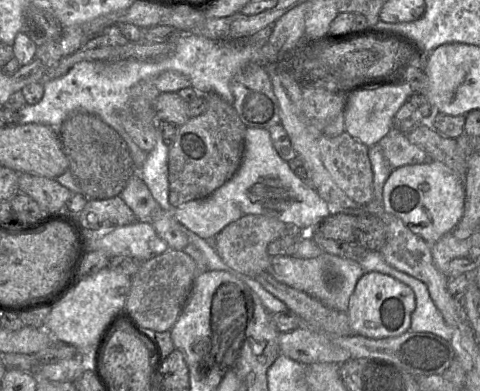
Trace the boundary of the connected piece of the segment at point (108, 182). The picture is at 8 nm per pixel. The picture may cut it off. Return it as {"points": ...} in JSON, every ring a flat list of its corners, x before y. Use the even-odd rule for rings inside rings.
{"points":[[75,112,56,130,69,161,68,171,78,181,88,199,105,200,119,196,129,180,139,175,125,140,99,116]]}

